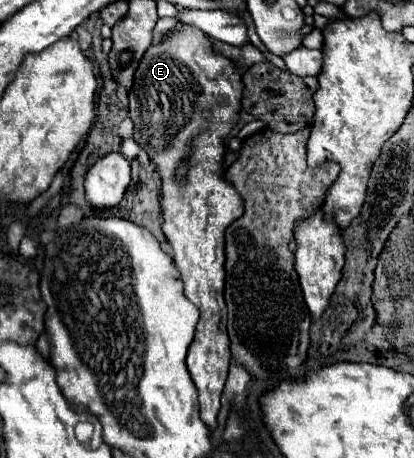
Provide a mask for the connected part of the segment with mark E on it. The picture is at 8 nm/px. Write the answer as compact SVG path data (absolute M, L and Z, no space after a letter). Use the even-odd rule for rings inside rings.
M178 26L164 42L152 44L140 66L136 70L136 78L130 90L130 118L134 122L134 140L154 158L154 164L162 176L162 232L168 238L174 250L174 264L180 270L184 282L184 296L192 300L192 304L200 312L200 320L196 324L196 336L190 344L186 366L198 390L200 402L200 418L210 432L218 426L218 412L222 408L220 398L224 390L224 382L230 366L230 340L224 330L224 230L240 218L244 212L240 194L228 184L222 176L222 160L224 160L224 136L232 130L238 120L242 98L242 78L234 72L234 64L212 52L212 42L198 28ZM190 152L190 172L186 182L178 182L174 178L174 170L182 162L182 158Z

